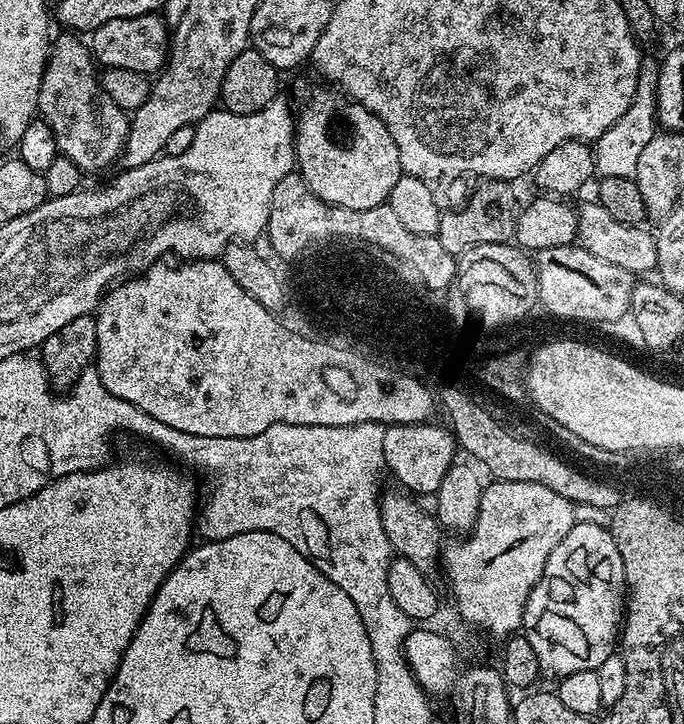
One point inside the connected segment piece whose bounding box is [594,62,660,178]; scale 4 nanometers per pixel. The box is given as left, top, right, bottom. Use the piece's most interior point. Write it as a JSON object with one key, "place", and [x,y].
{"place":[617,149]}

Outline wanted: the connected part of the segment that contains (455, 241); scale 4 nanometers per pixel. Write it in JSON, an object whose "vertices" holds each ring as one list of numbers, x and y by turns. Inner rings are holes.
{"vertices":[[484,180,481,188,453,212,441,211,439,237,442,246,448,252,461,254,467,248,477,250,484,244,507,244,516,235,516,217,518,203,516,192,507,180]]}

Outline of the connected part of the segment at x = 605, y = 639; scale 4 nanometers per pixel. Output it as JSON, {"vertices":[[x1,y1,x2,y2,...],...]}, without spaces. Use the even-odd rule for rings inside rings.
{"vertices":[[577,522,554,546,542,578,530,590,522,634,538,654,541,673,563,678,602,666,617,647,625,612,622,554,618,554,611,531,605,525]]}

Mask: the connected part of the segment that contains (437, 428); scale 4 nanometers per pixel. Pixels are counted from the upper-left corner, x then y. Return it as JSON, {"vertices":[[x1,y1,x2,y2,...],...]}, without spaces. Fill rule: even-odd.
{"vertices":[[436,423,394,424,385,427,384,462,387,471,392,471,409,488,404,487,409,493,435,494,442,486,442,478,446,478,446,474,457,459,458,445,455,435,443,423]]}

